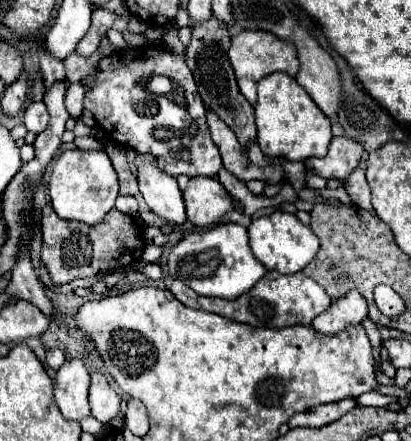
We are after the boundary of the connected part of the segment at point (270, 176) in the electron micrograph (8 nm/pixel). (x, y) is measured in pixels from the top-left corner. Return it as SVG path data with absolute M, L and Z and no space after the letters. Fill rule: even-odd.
M207 111L207 121L209 121L209 133L213 137L213 143L221 151L223 167L235 175L239 181L251 181L251 179L261 179L265 183L279 183L283 179L283 167L281 165L269 165L269 167L259 167L249 161L245 149L239 145L235 133L211 111Z

